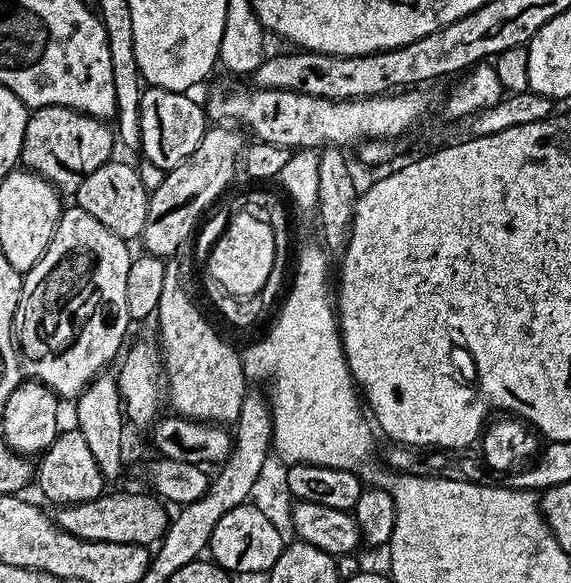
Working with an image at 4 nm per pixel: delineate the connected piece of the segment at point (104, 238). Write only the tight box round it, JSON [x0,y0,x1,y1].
[16,204,132,399]

